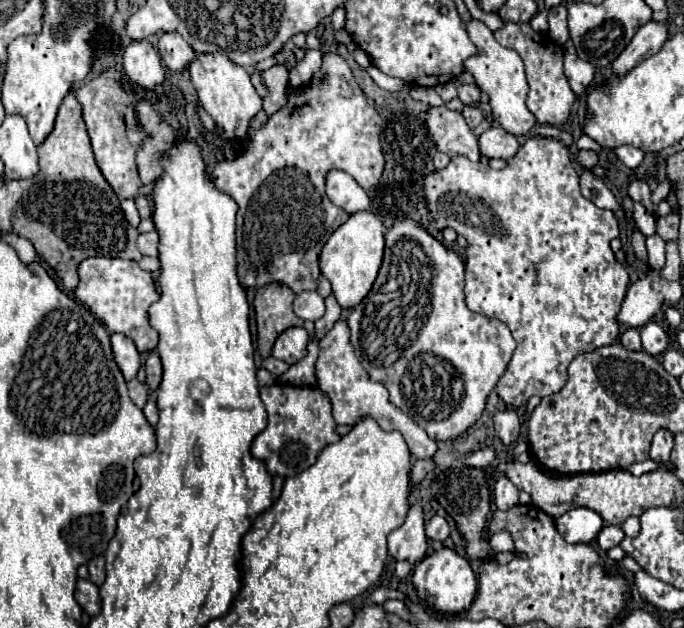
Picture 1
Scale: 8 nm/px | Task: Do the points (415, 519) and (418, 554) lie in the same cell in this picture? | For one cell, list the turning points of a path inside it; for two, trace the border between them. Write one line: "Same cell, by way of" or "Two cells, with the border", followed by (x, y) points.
Same cell, by way of (418, 537)

